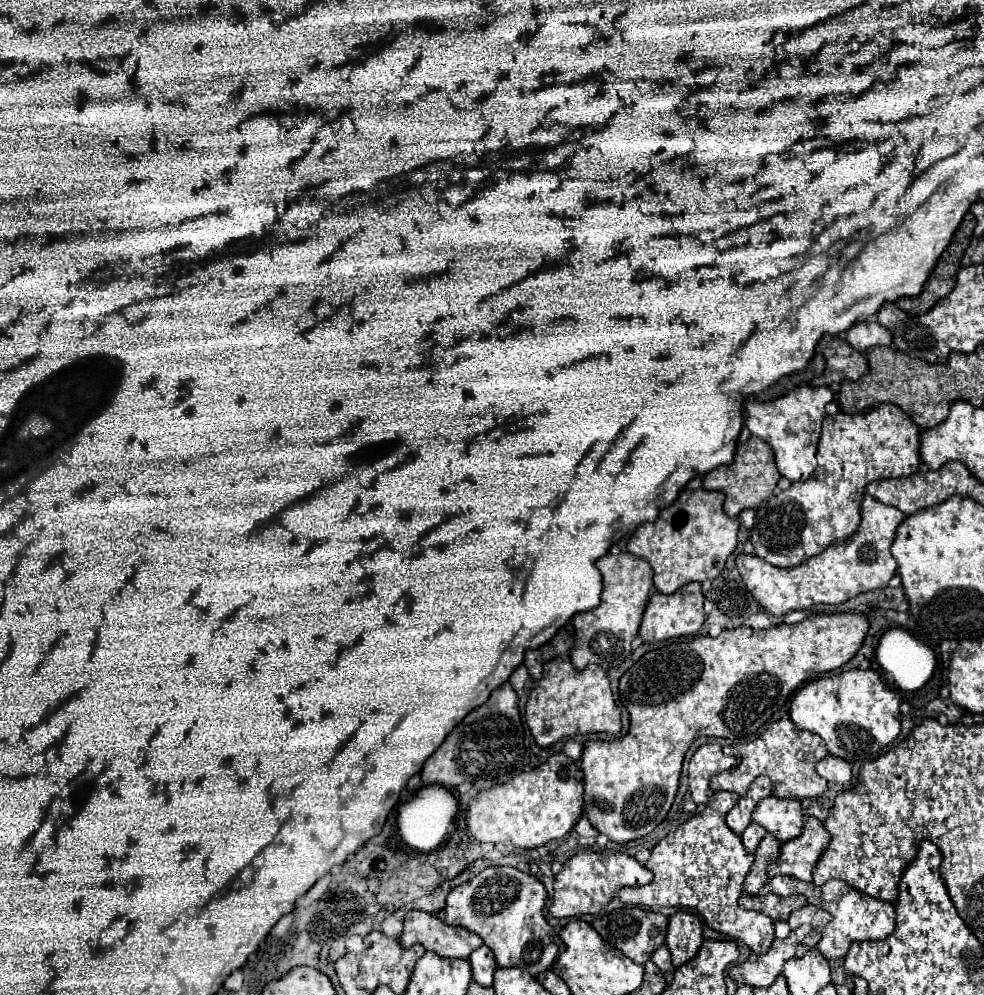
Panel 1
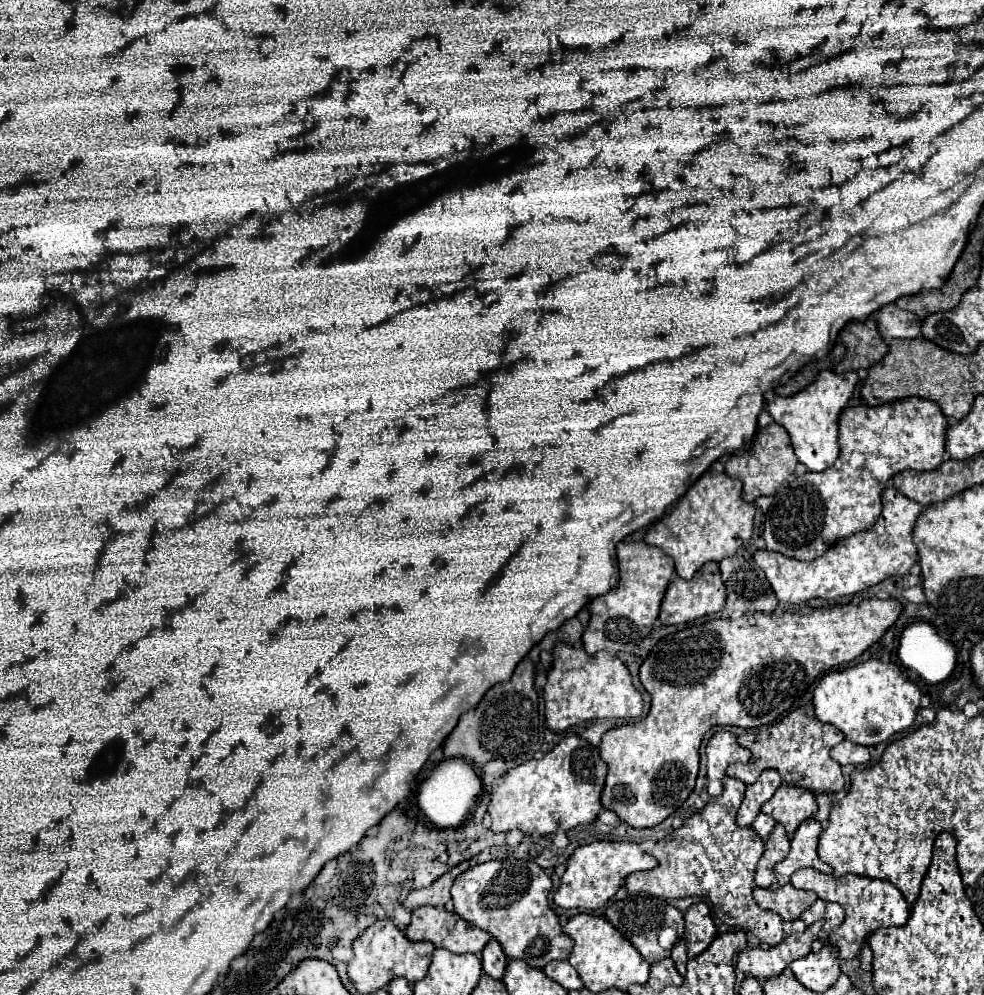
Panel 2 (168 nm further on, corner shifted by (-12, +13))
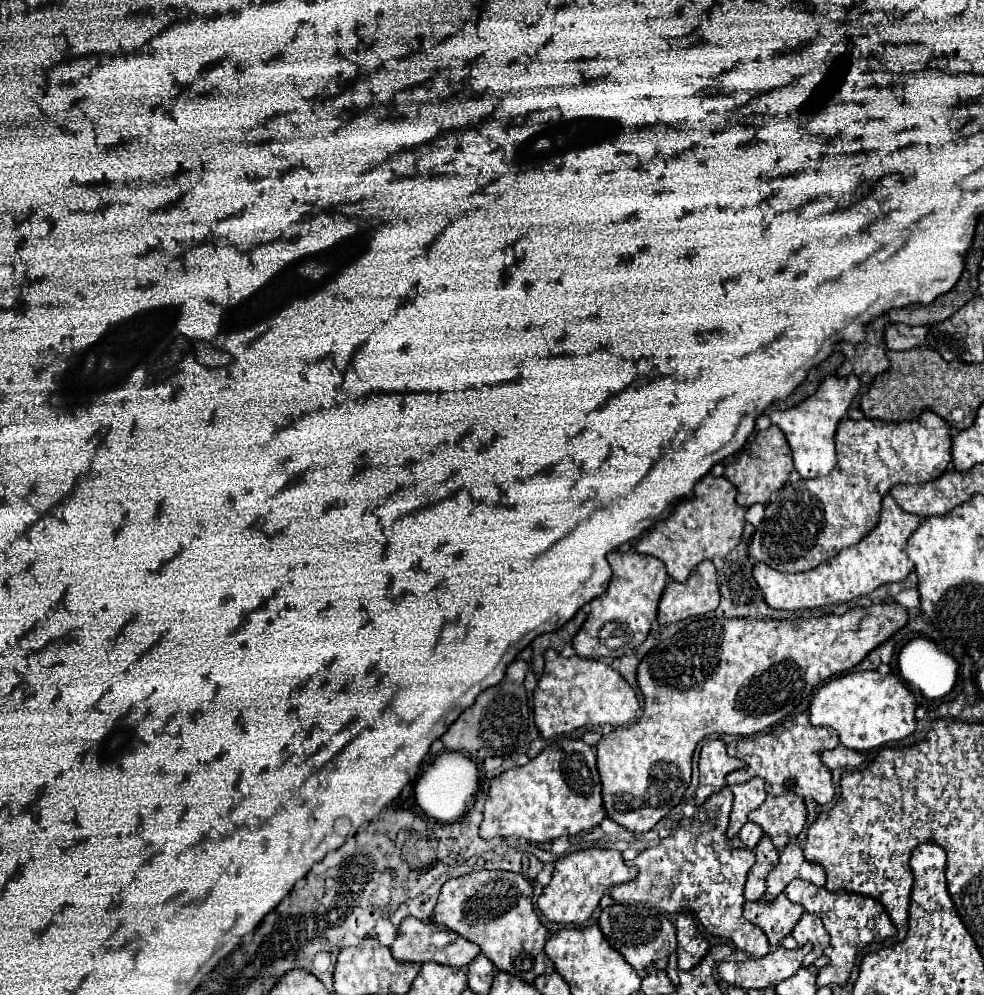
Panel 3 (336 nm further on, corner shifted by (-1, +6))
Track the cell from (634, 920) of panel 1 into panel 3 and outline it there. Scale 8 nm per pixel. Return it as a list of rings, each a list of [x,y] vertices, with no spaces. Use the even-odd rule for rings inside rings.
[[[613,904],[605,908],[599,916],[599,928],[605,934],[607,942],[623,954],[623,958],[637,970],[641,978],[645,978],[653,970],[665,970],[669,954],[677,949],[676,929],[667,920],[665,914],[645,908],[645,906],[623,906],[623,904]]]

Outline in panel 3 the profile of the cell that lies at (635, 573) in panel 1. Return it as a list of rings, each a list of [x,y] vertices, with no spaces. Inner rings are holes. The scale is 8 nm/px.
[[[611,552],[607,560],[613,568],[611,584],[605,594],[591,602],[591,612],[573,638],[573,648],[577,656],[583,658],[621,658],[643,644],[657,616],[657,604],[667,584],[665,564],[653,556],[639,552]]]

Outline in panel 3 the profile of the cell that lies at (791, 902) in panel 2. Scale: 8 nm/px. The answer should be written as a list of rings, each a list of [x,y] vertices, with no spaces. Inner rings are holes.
[[[779,894],[773,902],[747,900],[743,906],[743,916],[755,926],[759,926],[767,934],[773,946],[777,946],[787,934],[791,934],[801,914],[803,914],[803,906],[793,904],[785,894]]]

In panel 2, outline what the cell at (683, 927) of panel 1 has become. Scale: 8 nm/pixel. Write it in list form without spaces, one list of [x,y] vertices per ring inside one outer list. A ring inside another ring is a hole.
[[[704,901],[694,903],[686,913],[686,931],[684,931],[684,939],[686,939],[686,947],[688,947],[688,957],[698,957],[702,951],[708,949],[708,945],[714,941],[716,937],[716,927],[714,921],[710,917],[710,909]]]

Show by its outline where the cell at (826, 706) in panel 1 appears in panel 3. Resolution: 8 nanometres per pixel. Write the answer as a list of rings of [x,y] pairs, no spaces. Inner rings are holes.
[[[859,670],[829,680],[819,688],[809,706],[813,726],[833,728],[841,744],[865,752],[881,744],[903,740],[915,732],[915,696],[893,674],[879,674],[875,670]]]

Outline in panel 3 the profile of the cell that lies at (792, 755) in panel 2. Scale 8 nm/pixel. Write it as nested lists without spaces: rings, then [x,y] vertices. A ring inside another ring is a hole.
[[[795,714],[785,722],[761,732],[757,736],[739,738],[727,745],[729,756],[741,758],[747,762],[745,770],[731,772],[725,780],[729,786],[745,784],[753,776],[765,778],[769,788],[769,796],[783,796],[787,792],[795,792],[805,800],[813,800],[817,804],[831,802],[835,790],[831,782],[829,768],[821,762],[821,752],[835,748],[839,744],[837,732],[829,728],[813,728],[807,714]]]

